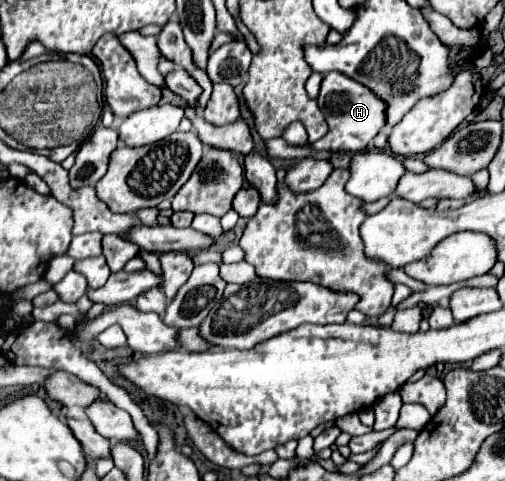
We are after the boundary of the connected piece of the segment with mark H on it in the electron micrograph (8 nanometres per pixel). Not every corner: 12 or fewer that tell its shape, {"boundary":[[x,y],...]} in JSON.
{"boundary":[[331,71],[319,107],[317,151],[359,153],[385,125],[385,103]]}

